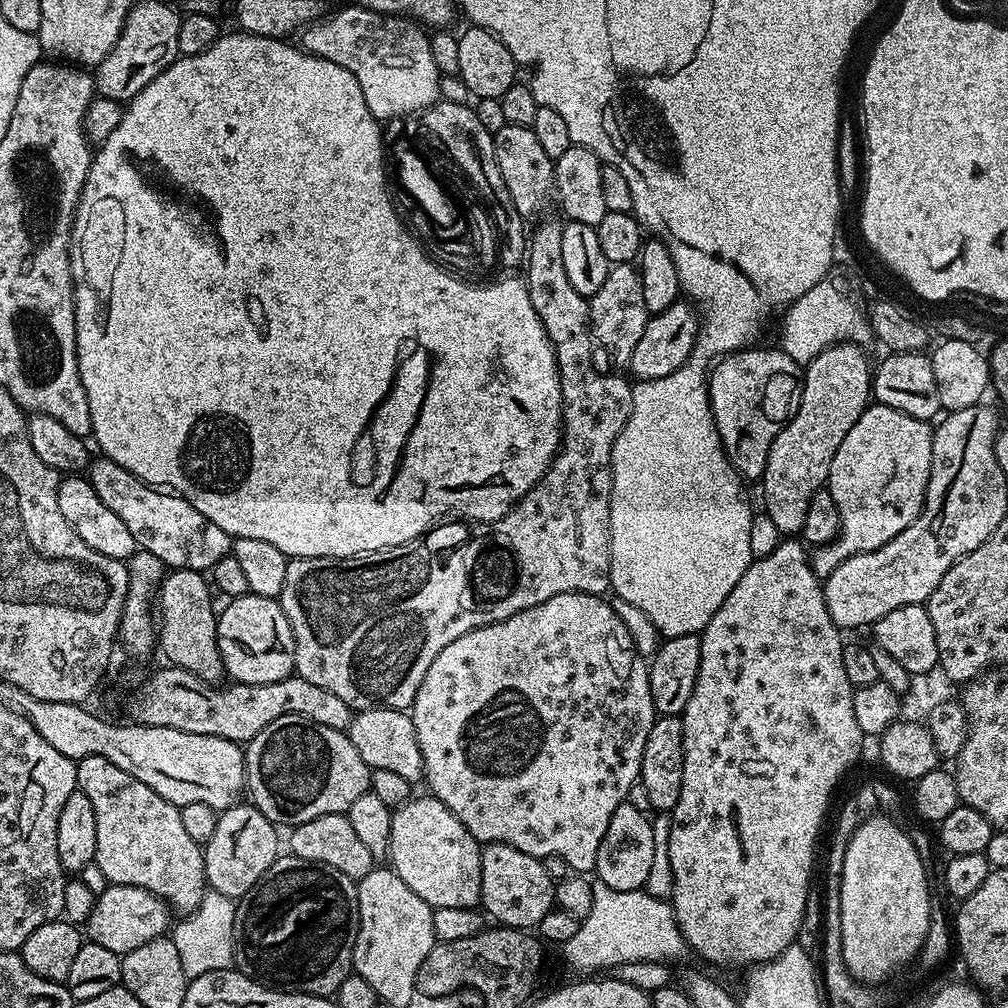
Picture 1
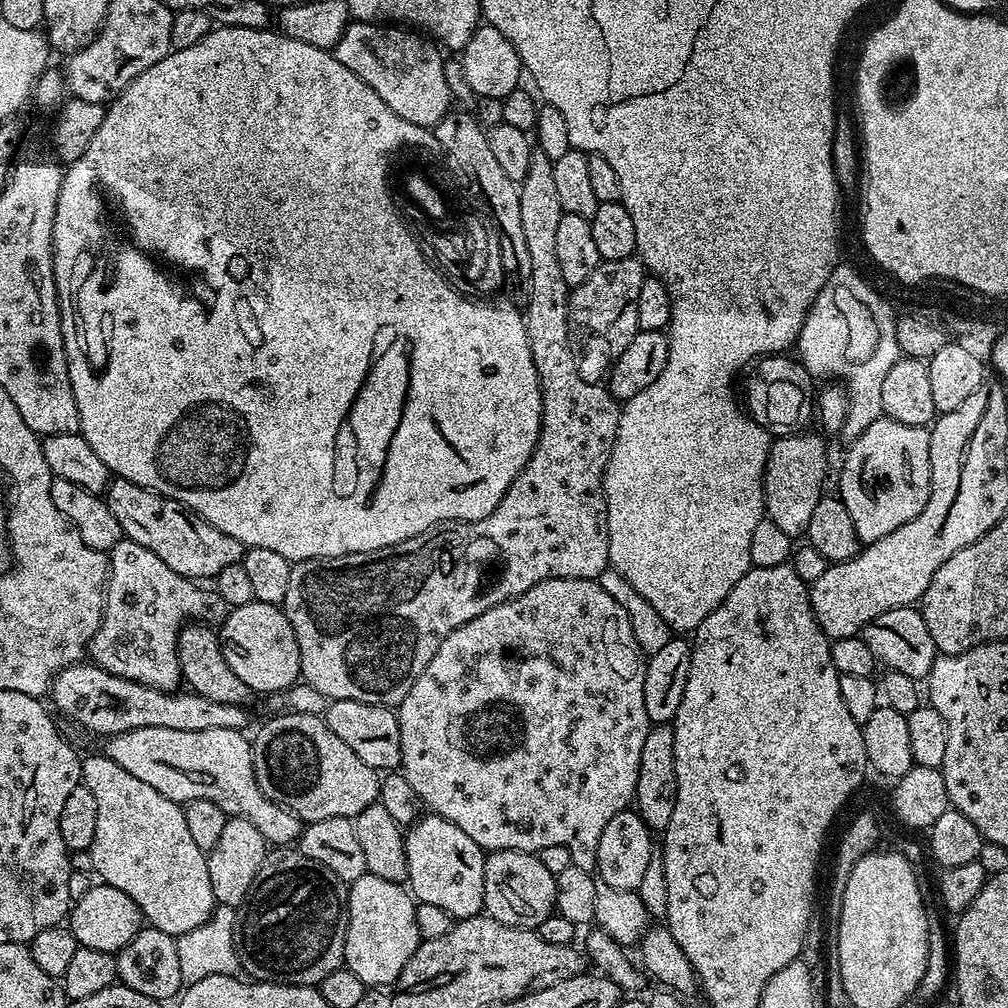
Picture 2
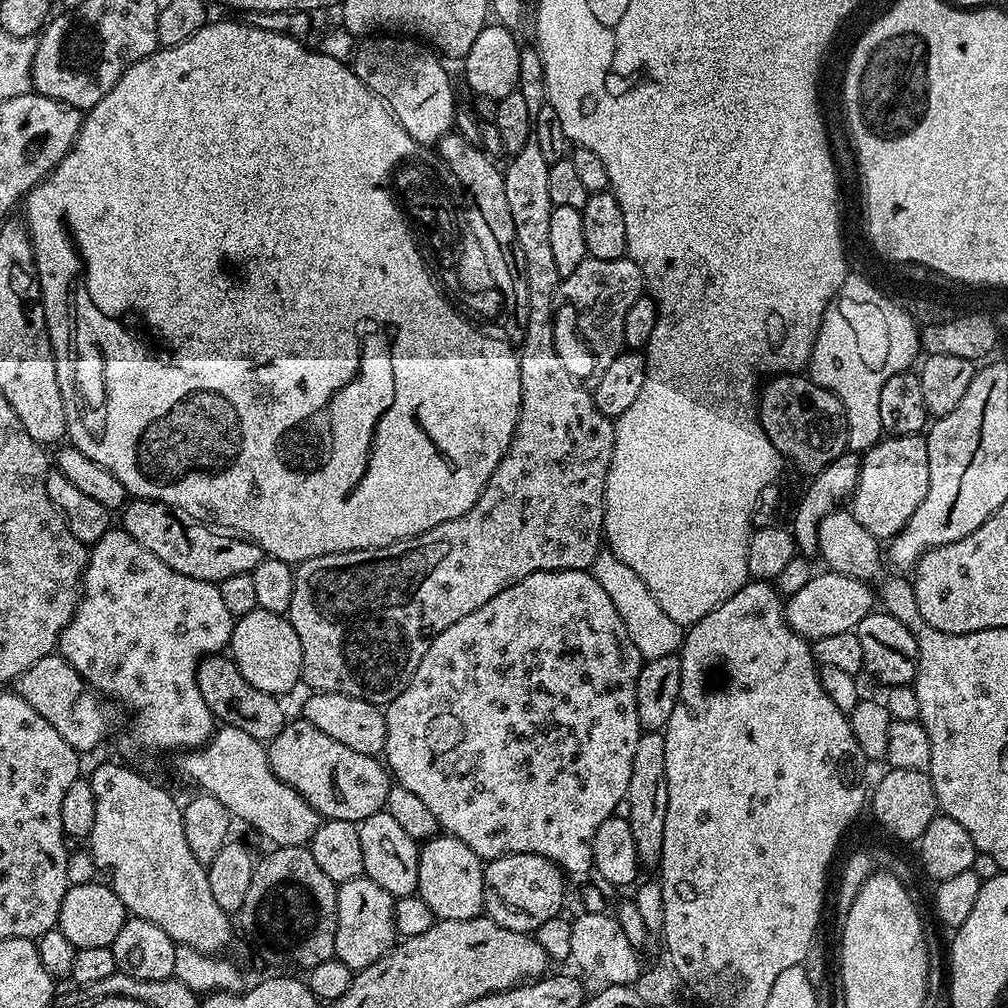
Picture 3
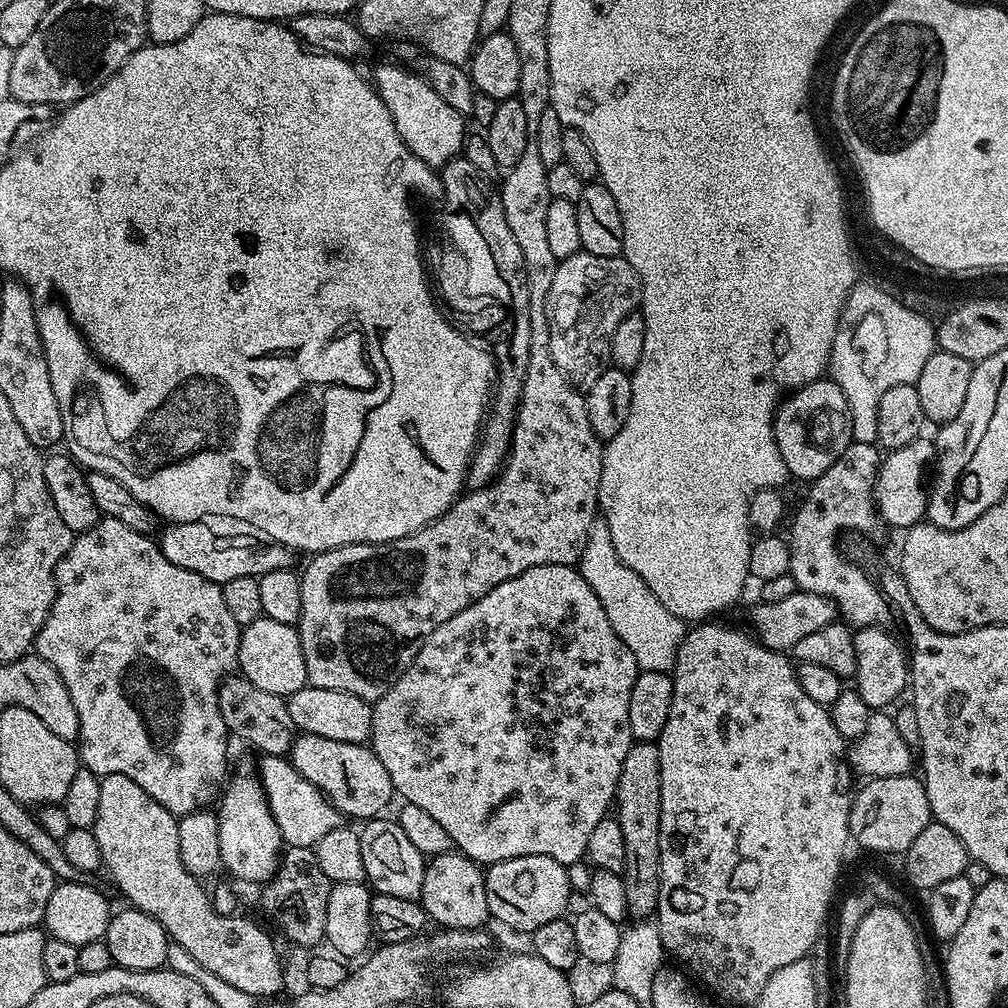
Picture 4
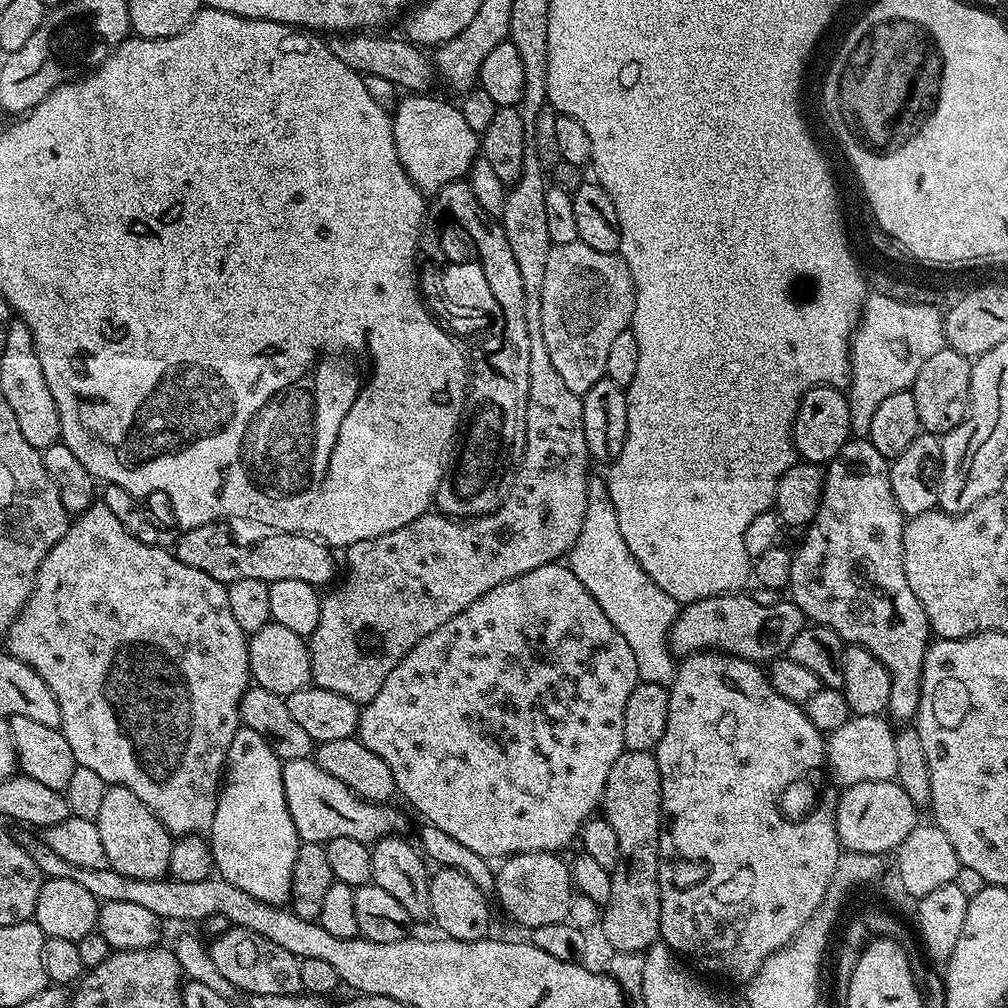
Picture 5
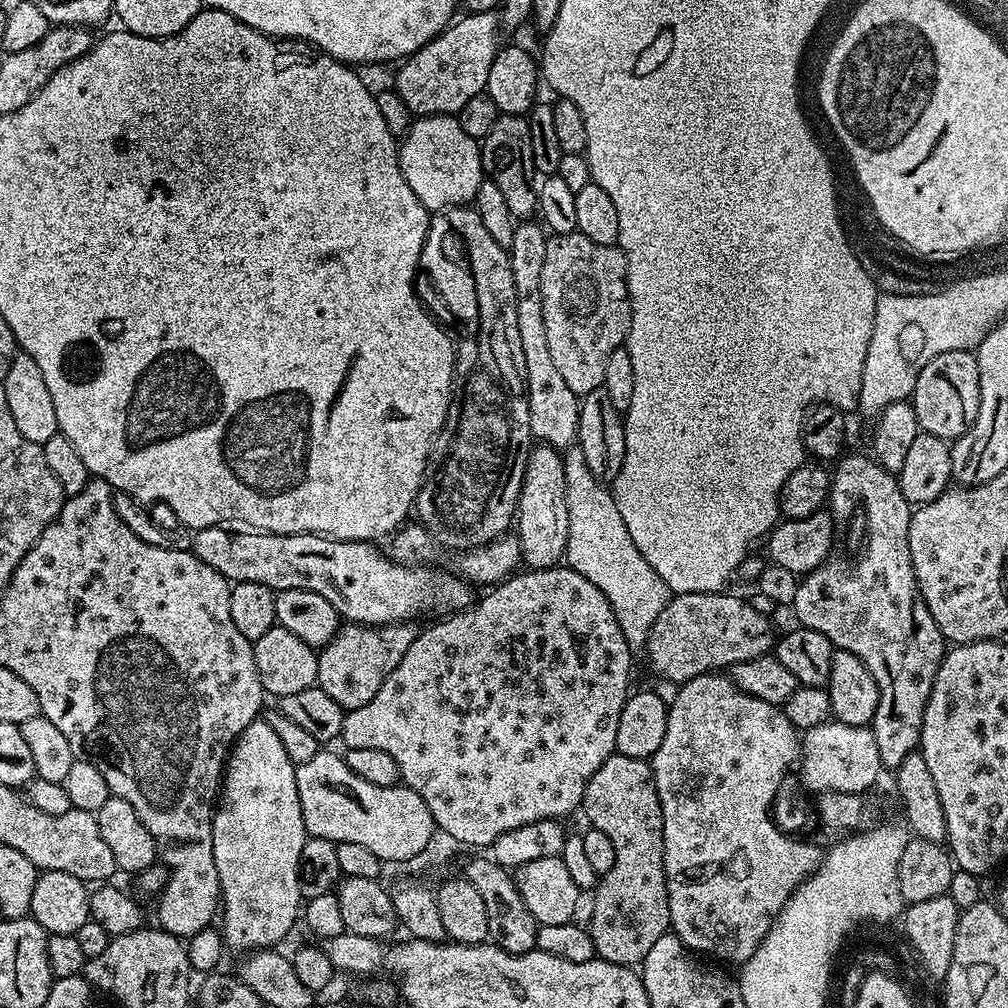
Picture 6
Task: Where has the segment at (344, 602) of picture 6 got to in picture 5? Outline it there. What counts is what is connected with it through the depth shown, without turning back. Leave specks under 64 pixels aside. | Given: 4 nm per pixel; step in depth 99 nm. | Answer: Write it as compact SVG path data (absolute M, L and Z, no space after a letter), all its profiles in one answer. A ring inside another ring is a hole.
M216 524L183 529L177 535L174 551L182 562L186 562L186 566L194 566L194 570L210 574L210 578L221 580L225 586L233 584L238 578L258 578L267 580L269 584L282 582L282 578L294 578L298 582L328 586L337 575L337 561L336 564L332 561L333 549L311 536L273 531L253 544L231 544L228 540L220 540L218 529Z

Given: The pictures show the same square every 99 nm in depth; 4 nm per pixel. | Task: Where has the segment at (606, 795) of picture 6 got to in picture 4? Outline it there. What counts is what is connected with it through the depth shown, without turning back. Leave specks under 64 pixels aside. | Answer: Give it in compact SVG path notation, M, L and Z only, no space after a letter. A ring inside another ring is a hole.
M633 743L618 778L614 818L622 826L626 842L626 866L622 873L626 890L627 915L648 918L656 911L660 889L660 763L655 743Z

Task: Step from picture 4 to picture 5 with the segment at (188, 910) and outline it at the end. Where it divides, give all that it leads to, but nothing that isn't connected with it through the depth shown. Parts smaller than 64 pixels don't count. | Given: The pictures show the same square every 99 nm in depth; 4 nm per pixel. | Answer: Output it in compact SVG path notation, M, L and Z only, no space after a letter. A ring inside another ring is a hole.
M109 784L95 821L106 850L108 867L118 870L118 874L143 880L159 880L167 873L174 837L158 818L154 818L138 794L126 790L121 784ZM232 926L227 932L217 935L208 948L214 966L218 966L218 974L230 982L233 989L244 991L244 994L294 994L304 992L300 960L290 950L282 950L282 946L274 946L262 934L254 934L245 928Z

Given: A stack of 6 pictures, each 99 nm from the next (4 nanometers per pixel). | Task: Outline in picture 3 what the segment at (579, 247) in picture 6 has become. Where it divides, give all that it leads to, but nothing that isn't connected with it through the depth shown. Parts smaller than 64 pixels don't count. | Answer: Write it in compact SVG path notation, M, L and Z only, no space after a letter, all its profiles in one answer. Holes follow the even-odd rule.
M586 258L578 270L574 270L569 276L563 277L558 289L559 295L568 299L570 307L576 311L576 324L580 327L580 332L584 335L586 343L592 347L592 352L596 355L597 365L603 366L614 362L614 358L620 355L625 347L624 327L626 326L626 313L630 306L638 302L638 298L645 291L644 275L638 270L638 266L633 260L627 258L623 260L594 260Z

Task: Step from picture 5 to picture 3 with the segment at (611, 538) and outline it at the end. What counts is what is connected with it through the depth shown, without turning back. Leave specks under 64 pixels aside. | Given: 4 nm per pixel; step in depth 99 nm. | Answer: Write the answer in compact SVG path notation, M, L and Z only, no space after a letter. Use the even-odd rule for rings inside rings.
M602 550L594 558L590 571L592 577L598 582L598 586L602 586L602 590L606 590L610 602L614 602L614 610L618 610L620 623L626 630L626 634L630 634L630 642L634 642L641 661L666 658L679 653L680 645L684 642L685 629L678 622L674 622L674 618L670 618L666 614L666 610L662 610L662 606L658 606L658 601L650 594L650 590L646 590L646 582L642 582L642 578L638 574L634 574L634 570L630 570L630 566L622 563L610 550Z

